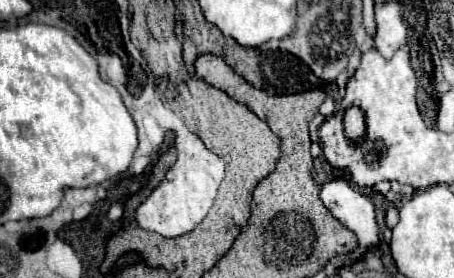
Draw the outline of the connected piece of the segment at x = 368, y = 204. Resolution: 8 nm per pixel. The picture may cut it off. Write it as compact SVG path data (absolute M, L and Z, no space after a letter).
M338 175L332 181L320 185L320 199L326 209L358 237L364 247L378 245L378 225L374 219L372 201L356 191L346 175Z

